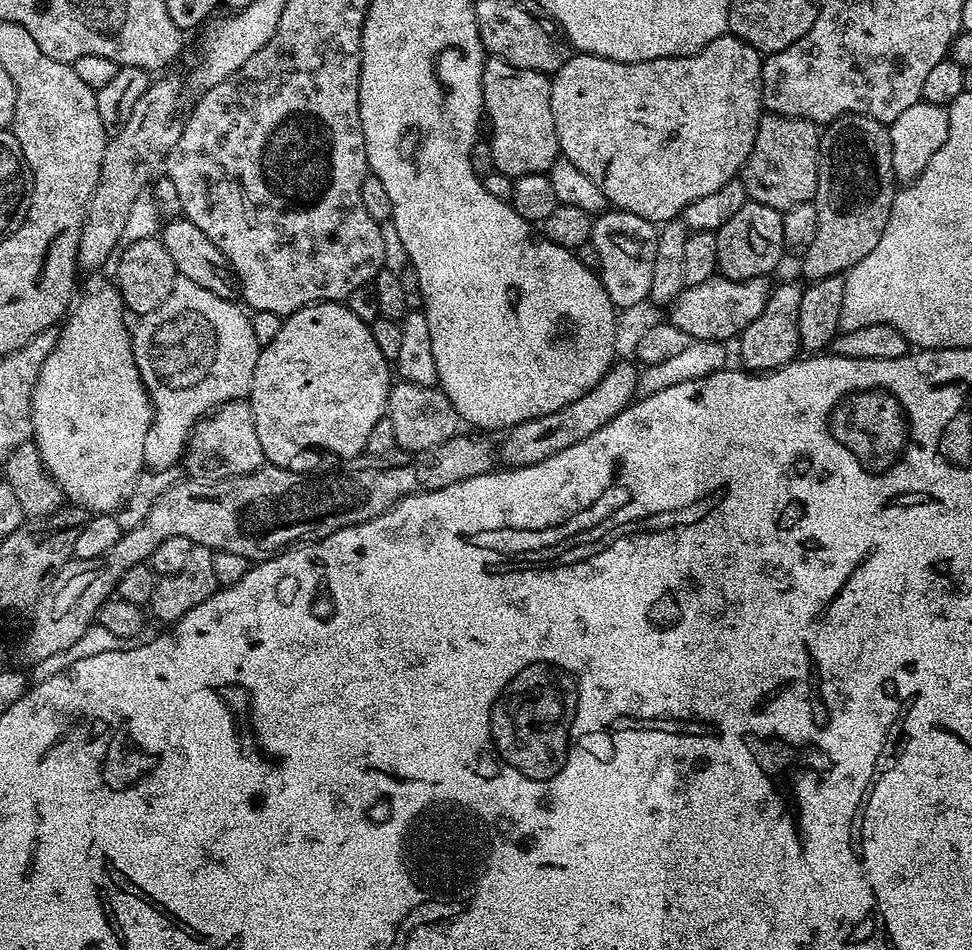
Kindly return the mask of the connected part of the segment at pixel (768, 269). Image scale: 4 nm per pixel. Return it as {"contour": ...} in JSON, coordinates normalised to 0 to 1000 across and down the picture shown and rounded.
{"contour":[[[767,214],[751,234],[747,234],[737,245],[737,280],[740,289],[752,295],[771,295],[781,291],[790,291],[809,269],[805,251],[803,220],[787,215]]]}

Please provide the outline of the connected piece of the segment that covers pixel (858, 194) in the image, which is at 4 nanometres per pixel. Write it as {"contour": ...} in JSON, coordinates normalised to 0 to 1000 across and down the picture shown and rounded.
{"contour":[[[878,118],[855,126],[844,144],[842,196],[837,212],[842,225],[842,246],[837,246],[837,255],[833,255],[833,259],[825,266],[824,274],[827,275],[823,278],[823,286],[828,291],[828,296],[865,289],[887,276],[887,272],[891,272],[891,267],[903,259],[903,251],[907,251],[907,242],[912,242],[923,201],[924,191],[920,183],[914,135],[899,124]]]}

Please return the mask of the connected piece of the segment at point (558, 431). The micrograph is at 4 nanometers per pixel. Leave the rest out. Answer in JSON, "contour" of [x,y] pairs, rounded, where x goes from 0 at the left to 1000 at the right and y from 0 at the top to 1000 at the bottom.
{"contour":[[[631,382],[630,388],[619,397],[615,406],[608,408],[599,419],[586,423],[586,427],[578,427],[578,432],[570,432],[566,436],[558,436],[548,442],[522,452],[517,456],[519,464],[512,467],[512,484],[524,493],[549,491],[549,486],[558,486],[574,474],[583,474],[585,469],[595,469],[599,461],[607,461],[611,453],[619,453],[628,440],[632,440],[641,429],[645,429],[655,416],[654,403],[658,400],[655,384]]]}

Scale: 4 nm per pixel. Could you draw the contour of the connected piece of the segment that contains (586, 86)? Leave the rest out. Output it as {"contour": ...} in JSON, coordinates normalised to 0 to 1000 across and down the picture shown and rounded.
{"contour":[[[752,36],[735,40],[725,51],[715,55],[713,59],[690,59],[689,61],[673,61],[665,65],[632,65],[628,61],[615,61],[602,55],[585,58],[579,69],[567,81],[568,98],[566,112],[570,120],[570,133],[574,141],[576,158],[580,165],[603,187],[607,187],[619,200],[631,220],[648,225],[656,225],[656,229],[665,229],[673,237],[680,237],[694,232],[703,224],[710,213],[718,213],[718,208],[726,208],[726,204],[735,204],[735,200],[743,200],[747,192],[758,188],[762,184],[767,166],[772,166],[772,158],[776,158],[776,145],[780,141],[782,123],[784,121],[784,106],[782,104],[782,68],[783,56],[776,48],[763,44]]]}

